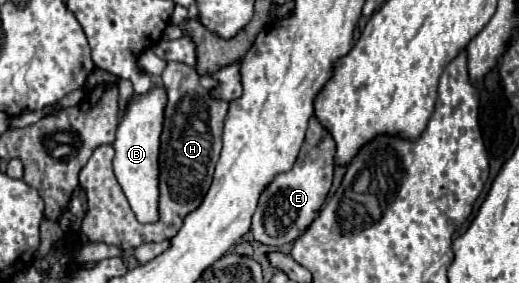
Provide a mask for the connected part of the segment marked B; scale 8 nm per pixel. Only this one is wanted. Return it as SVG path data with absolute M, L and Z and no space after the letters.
M155 84L149 94L133 98L125 116L119 120L117 138L113 142L115 178L119 180L133 214L143 224L153 224L159 220L159 136L165 100L165 90L159 84Z

